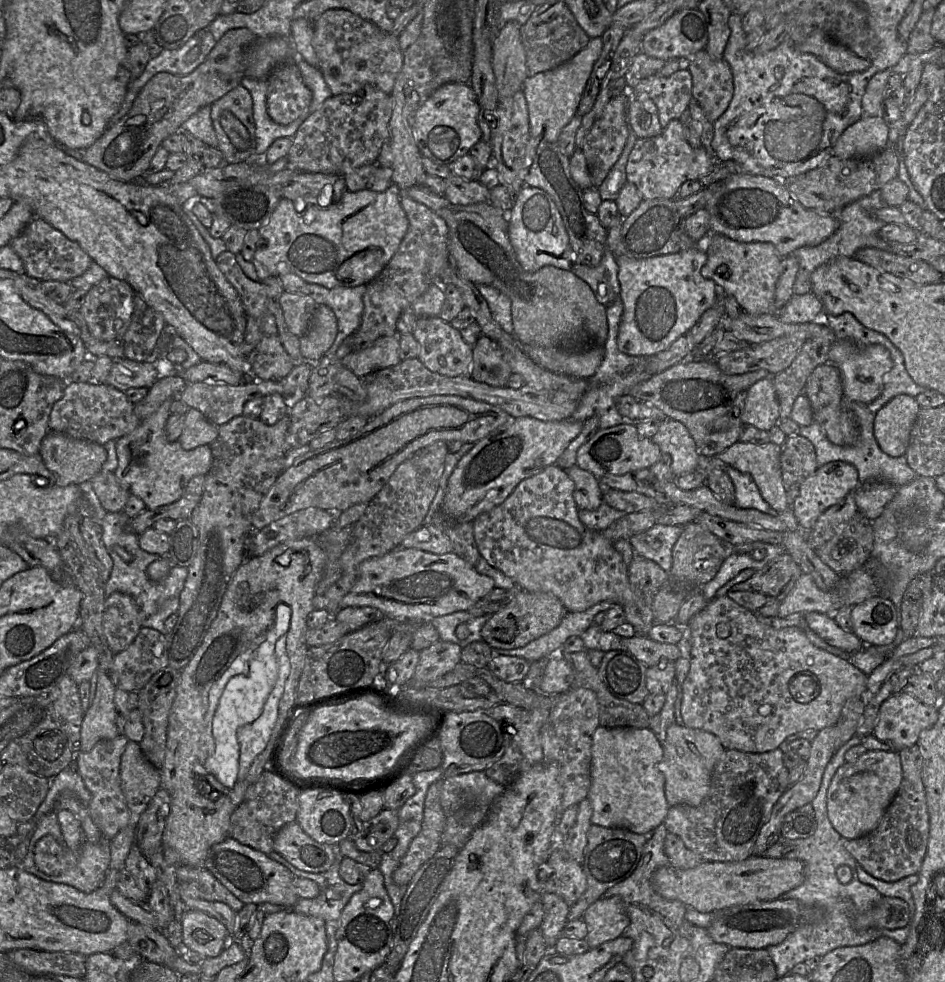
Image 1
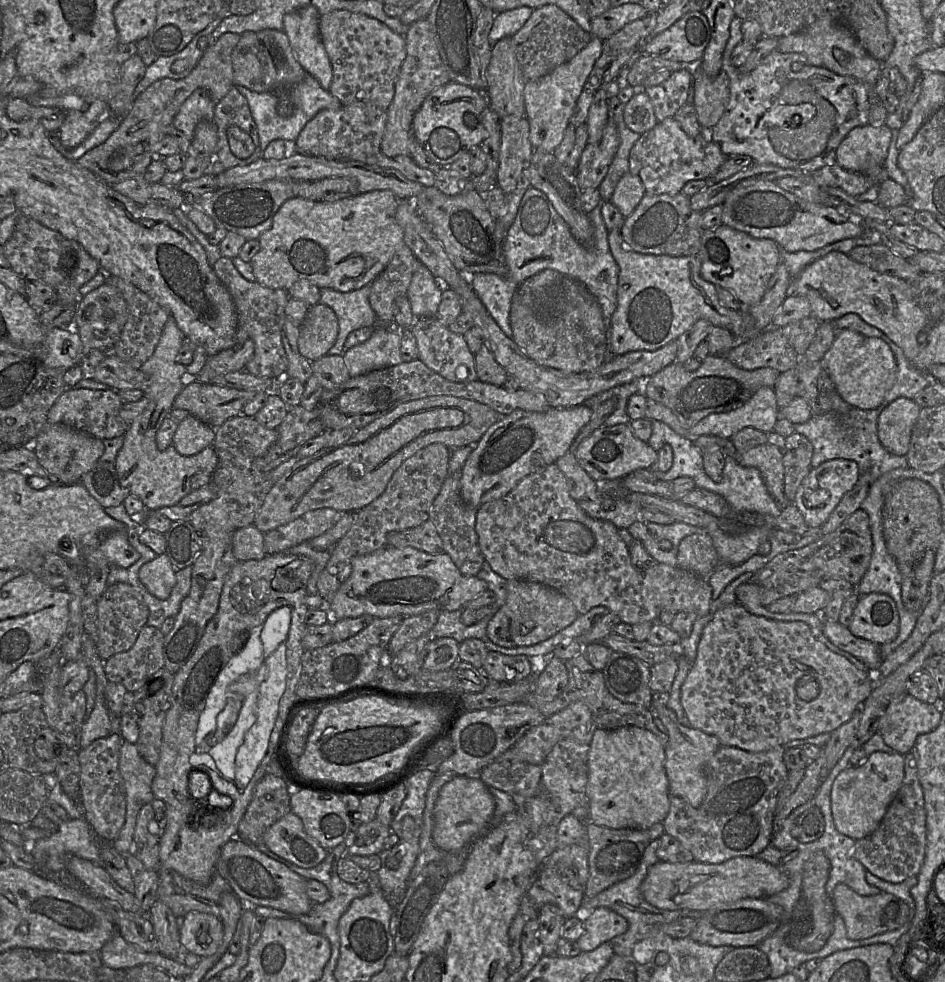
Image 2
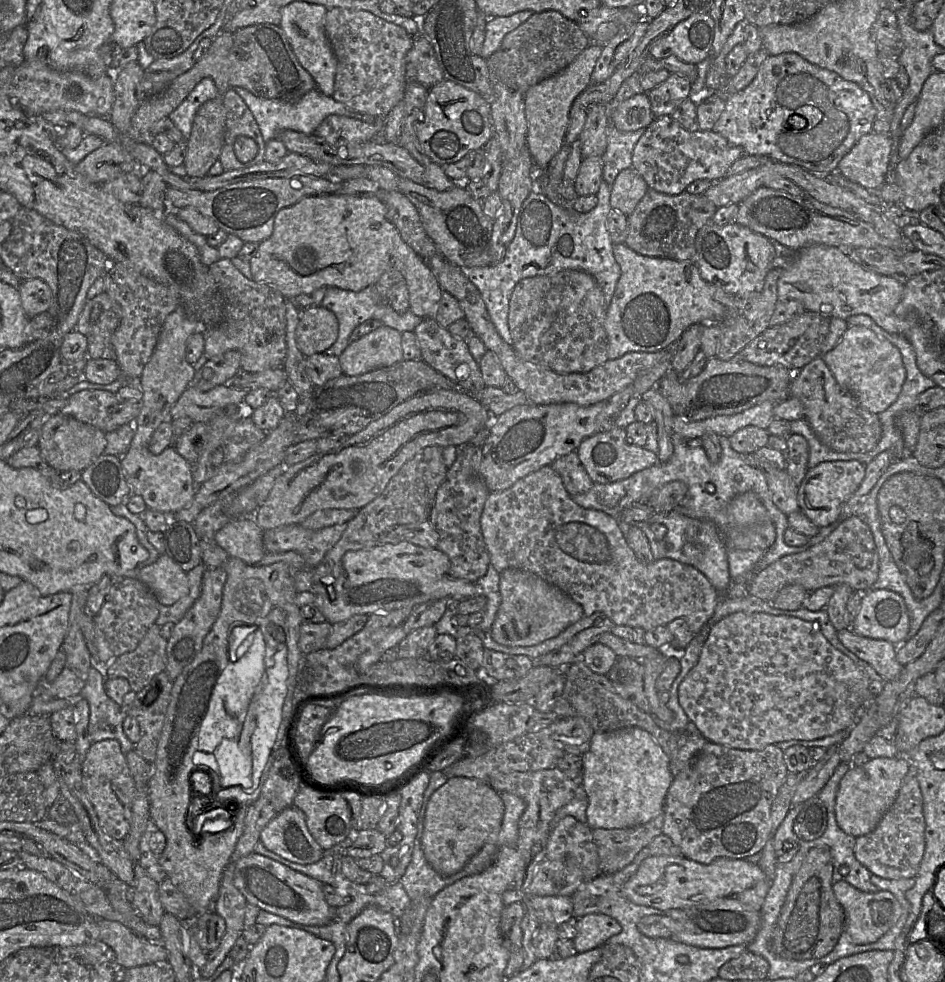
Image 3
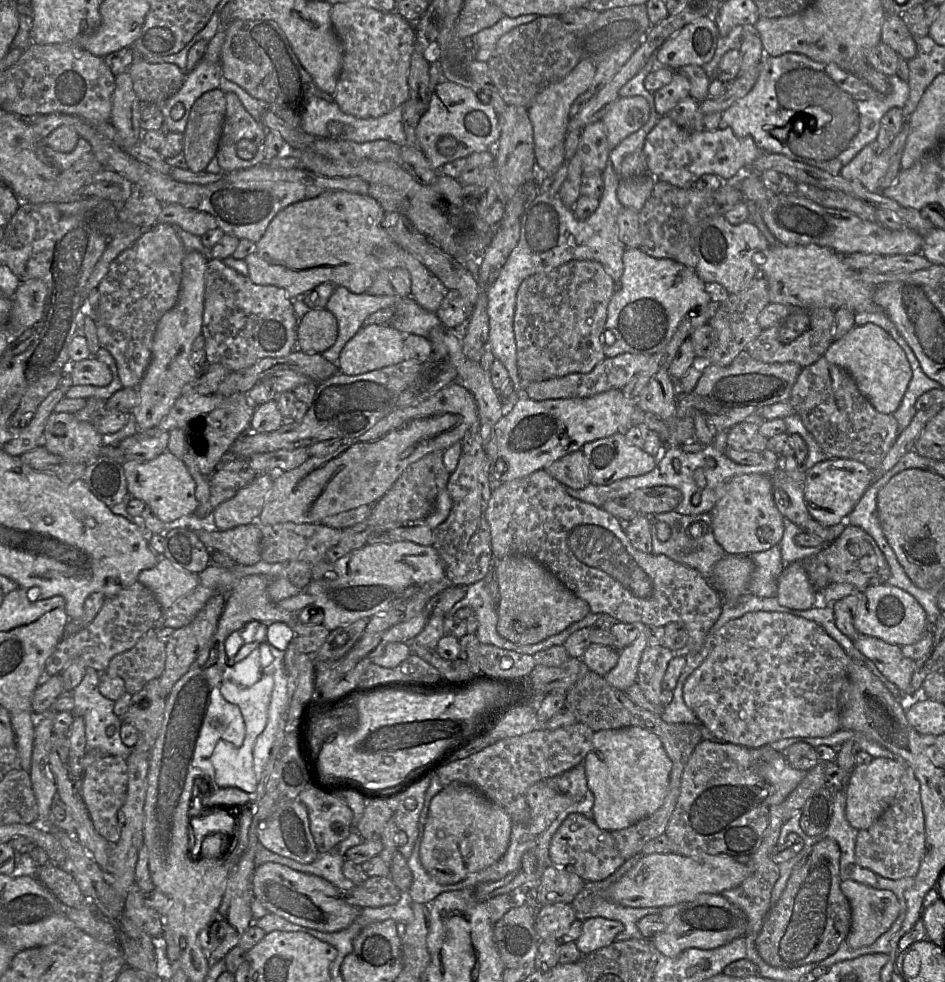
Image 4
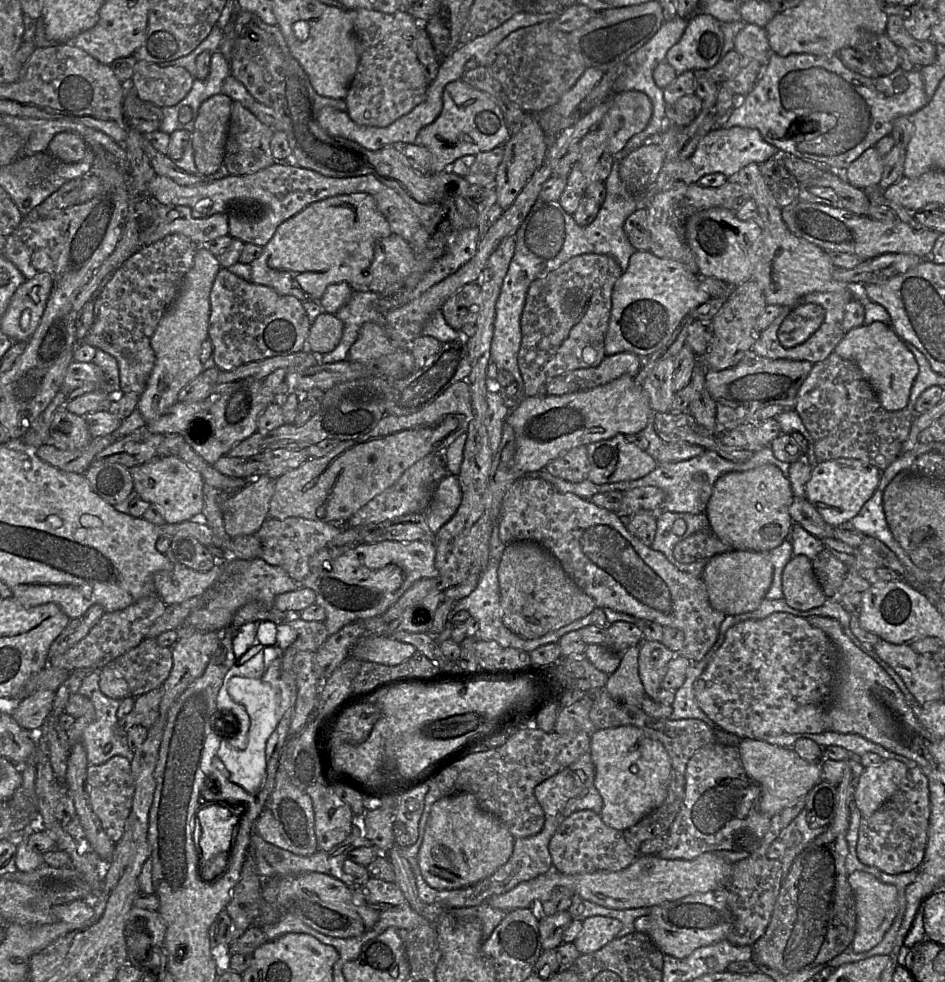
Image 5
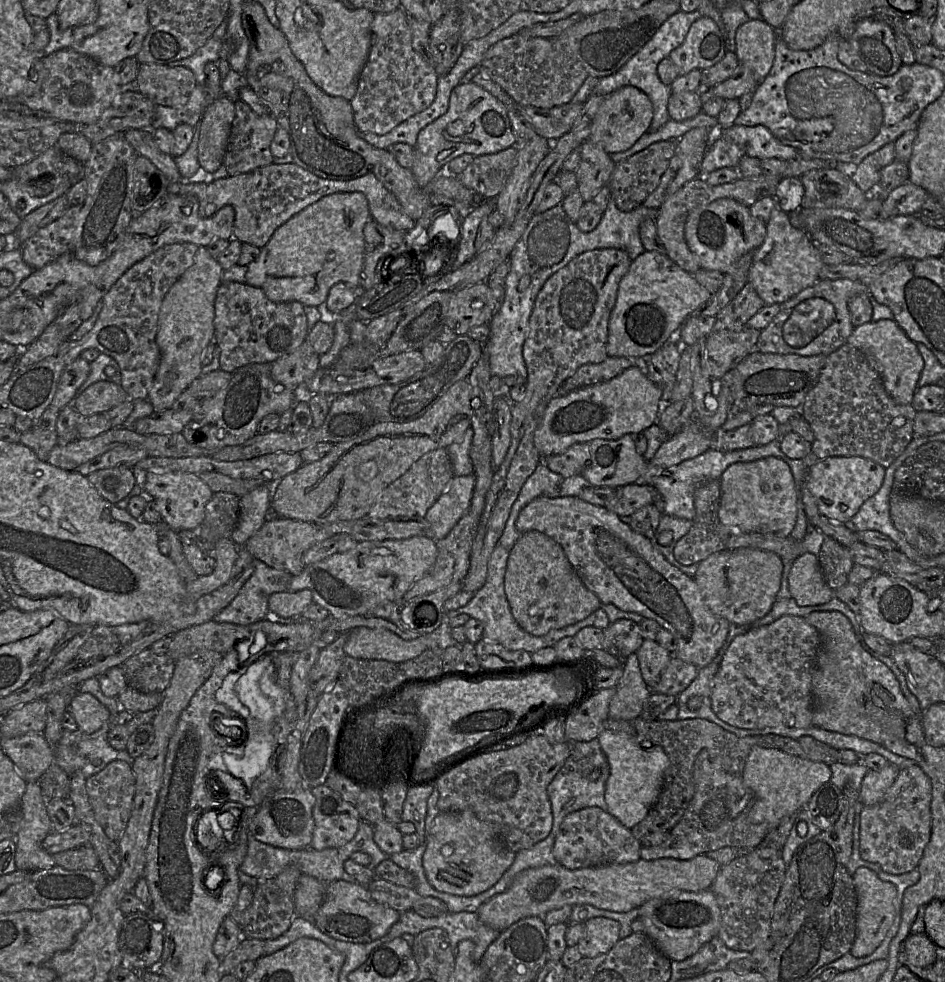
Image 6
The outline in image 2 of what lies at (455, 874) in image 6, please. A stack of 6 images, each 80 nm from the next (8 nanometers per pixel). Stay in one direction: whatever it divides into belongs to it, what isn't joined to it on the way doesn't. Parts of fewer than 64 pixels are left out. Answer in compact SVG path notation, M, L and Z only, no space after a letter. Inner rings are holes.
M454 776L439 791L434 806L434 827L432 840L435 845L447 852L456 852L474 843L488 830L488 822L495 809L493 795L479 776Z

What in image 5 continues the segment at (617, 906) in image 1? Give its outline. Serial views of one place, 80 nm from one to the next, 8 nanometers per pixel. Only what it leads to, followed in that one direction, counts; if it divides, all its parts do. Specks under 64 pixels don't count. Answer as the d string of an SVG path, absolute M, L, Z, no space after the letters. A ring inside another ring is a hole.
M589 917L583 921L583 929L573 942L581 954L591 954L614 940L622 928L622 922L617 919Z

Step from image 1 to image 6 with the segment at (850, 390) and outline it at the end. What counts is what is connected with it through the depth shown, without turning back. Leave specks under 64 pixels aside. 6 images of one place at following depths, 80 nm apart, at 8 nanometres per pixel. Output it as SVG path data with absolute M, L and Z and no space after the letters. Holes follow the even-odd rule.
M895 320L868 322L854 329L847 344L861 350L871 367L877 371L889 396L900 405L907 405L918 389L924 361L915 342L909 339Z

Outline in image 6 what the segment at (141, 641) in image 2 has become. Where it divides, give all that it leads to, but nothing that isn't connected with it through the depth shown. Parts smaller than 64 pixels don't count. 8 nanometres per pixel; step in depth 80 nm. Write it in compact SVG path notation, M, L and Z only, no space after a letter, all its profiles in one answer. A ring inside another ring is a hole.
M146 648L123 662L121 668L128 686L143 693L162 693L171 680L175 661L168 654L155 654L150 648Z

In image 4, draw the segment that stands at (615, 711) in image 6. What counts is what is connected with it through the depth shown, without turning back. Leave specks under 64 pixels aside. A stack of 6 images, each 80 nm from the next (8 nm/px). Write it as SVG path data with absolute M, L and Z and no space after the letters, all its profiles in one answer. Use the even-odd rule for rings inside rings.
M642 628L638 638L620 650L617 665L605 676L607 682L623 692L636 683L642 653L647 646L649 645L646 631Z

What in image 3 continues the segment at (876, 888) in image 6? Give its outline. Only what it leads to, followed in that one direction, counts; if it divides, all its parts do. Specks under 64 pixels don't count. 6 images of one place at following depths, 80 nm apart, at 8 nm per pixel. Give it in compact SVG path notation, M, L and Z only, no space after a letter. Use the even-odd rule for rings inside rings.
M842 880L833 885L833 892L845 912L845 931L857 945L876 942L895 925L902 913L900 903L889 891L862 892Z

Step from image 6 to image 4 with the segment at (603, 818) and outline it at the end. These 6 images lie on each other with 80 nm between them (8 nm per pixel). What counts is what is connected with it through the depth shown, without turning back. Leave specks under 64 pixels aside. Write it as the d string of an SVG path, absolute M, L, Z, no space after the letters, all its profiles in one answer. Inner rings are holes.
M580 813L570 814L553 835L549 856L553 865L577 874L584 881L601 881L626 861L619 853L610 831L600 829Z

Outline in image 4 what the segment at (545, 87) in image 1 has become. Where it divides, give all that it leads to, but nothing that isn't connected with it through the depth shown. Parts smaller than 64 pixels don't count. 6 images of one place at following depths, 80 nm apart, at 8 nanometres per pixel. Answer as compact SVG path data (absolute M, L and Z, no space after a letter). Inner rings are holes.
M581 59L566 77L539 93L527 109L533 127L534 154L538 166L535 180L538 187L541 185L544 175L553 174L566 162L564 142L568 131L570 108L574 100L589 89L595 74L596 65L587 59Z

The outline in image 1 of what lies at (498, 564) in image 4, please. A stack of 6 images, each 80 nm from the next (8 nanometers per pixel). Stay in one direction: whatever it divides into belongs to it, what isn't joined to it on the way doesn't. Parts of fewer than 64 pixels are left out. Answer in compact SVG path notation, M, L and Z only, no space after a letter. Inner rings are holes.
M516 589L510 602L499 612L491 615L481 629L482 640L493 650L521 648L556 628L568 610L550 593L528 592Z

